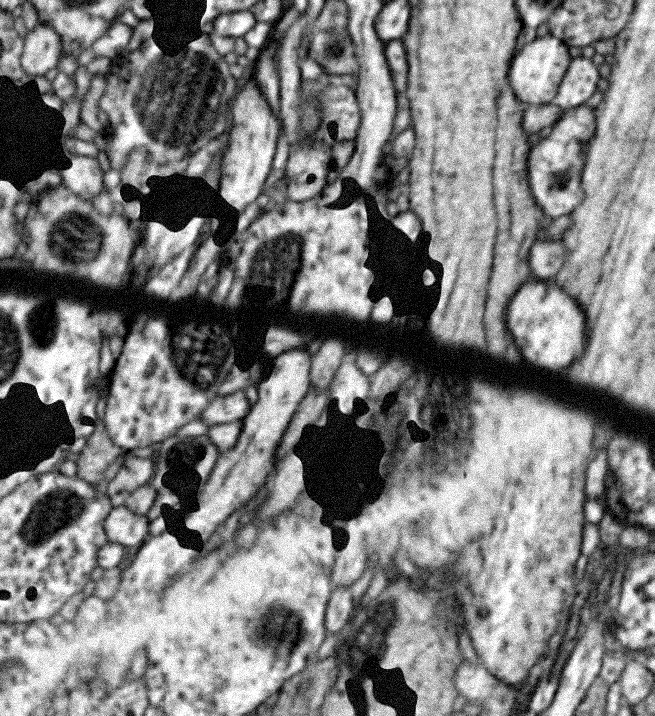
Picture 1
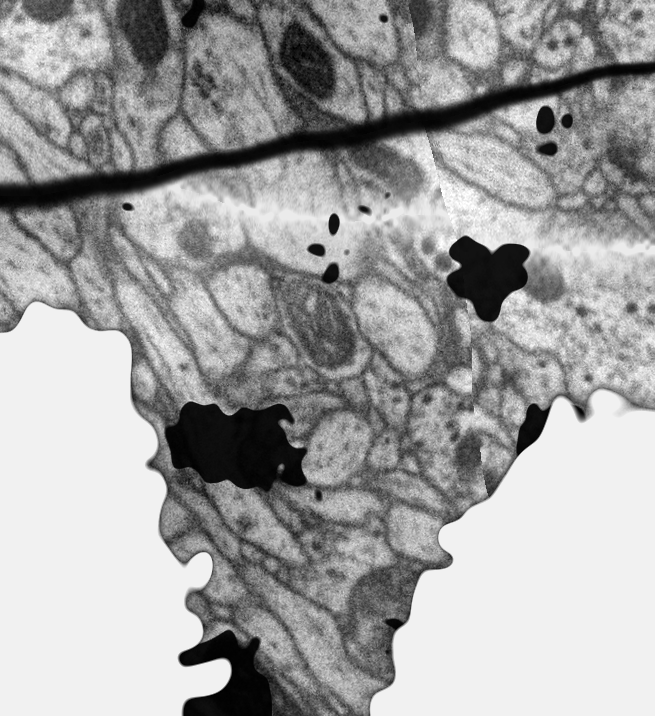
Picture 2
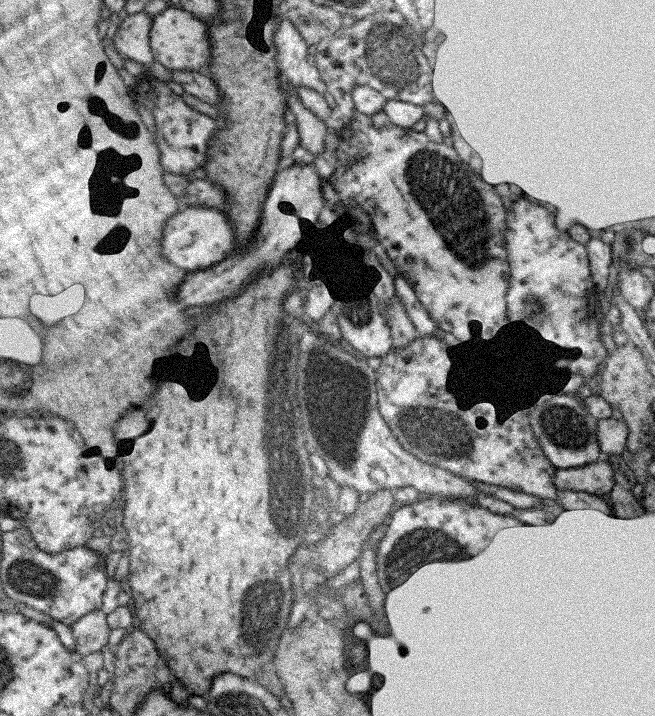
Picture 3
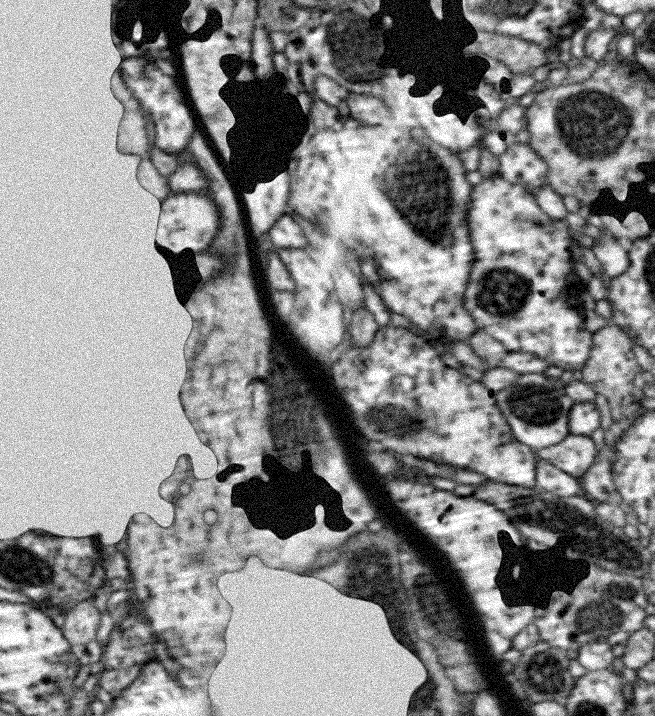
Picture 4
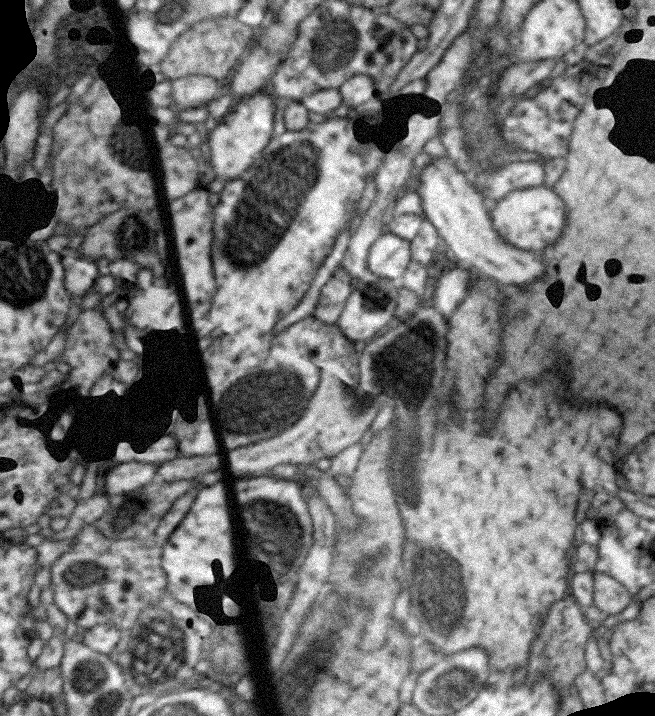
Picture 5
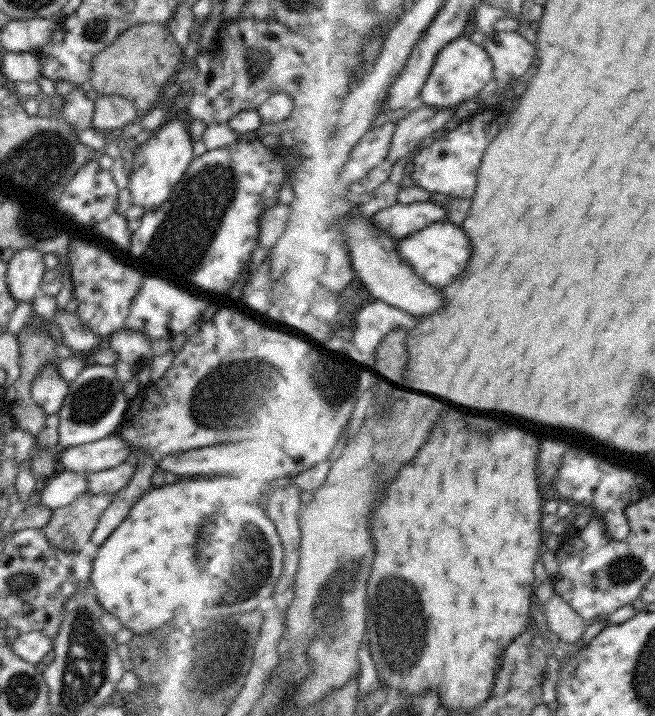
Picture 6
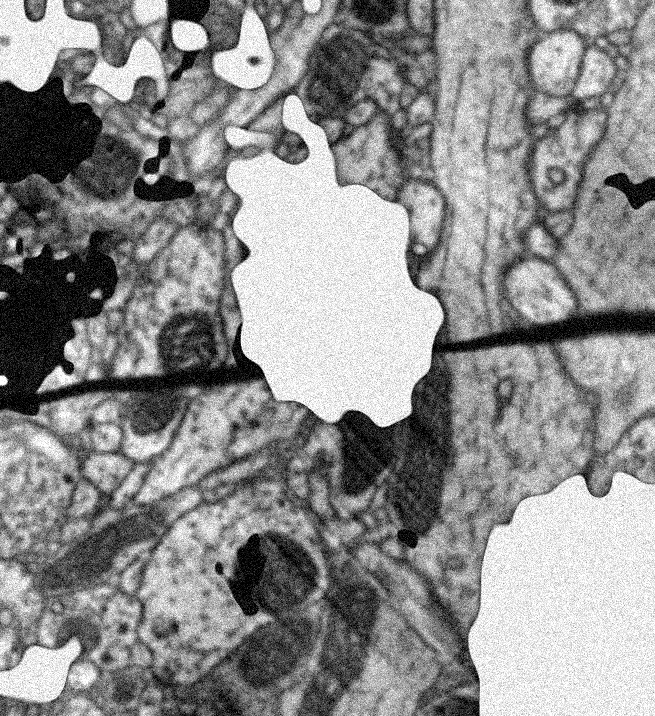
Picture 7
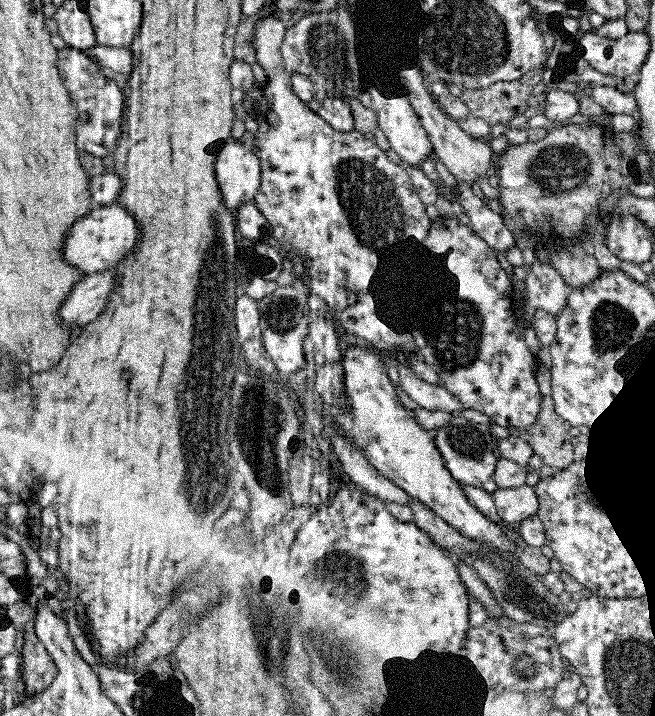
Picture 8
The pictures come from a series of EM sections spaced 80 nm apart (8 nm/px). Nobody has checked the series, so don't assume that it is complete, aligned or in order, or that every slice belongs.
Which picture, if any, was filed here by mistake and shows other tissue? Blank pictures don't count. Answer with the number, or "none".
2

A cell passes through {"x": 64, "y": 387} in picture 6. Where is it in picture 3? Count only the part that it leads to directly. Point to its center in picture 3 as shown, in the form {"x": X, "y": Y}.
{"x": 611, "y": 435}

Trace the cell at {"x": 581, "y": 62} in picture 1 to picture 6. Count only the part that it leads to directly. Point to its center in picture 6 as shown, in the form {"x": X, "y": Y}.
{"x": 512, "y": 54}

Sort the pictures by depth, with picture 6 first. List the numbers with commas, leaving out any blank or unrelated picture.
6, 5, 3, 4, 7, 8, 1

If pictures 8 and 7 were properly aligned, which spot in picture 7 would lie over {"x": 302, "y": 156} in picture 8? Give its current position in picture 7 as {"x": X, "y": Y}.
{"x": 357, "y": 177}

